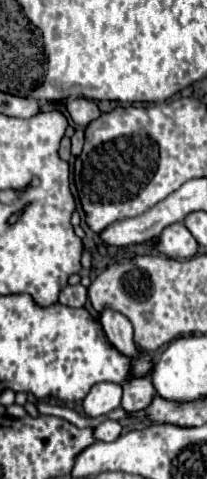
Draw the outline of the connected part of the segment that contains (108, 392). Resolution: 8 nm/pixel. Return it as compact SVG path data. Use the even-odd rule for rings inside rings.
M96 383L84 399L86 415L88 417L102 417L120 407L122 387L116 383Z

